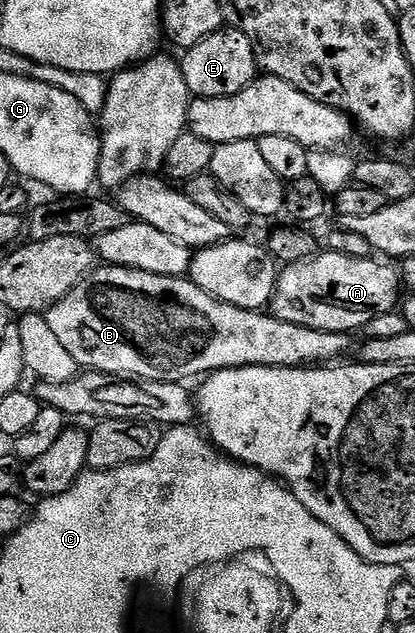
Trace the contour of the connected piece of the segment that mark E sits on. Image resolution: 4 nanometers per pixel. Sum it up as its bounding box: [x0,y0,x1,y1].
[179,28,259,98]

